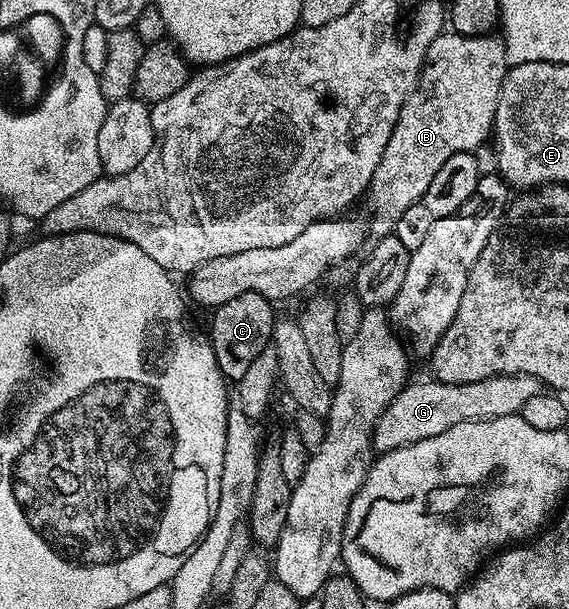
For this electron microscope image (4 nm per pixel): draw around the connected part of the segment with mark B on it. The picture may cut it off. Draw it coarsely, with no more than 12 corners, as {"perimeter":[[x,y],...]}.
{"perimeter":[[445,32],[366,191],[373,239],[496,125],[508,49]]}

